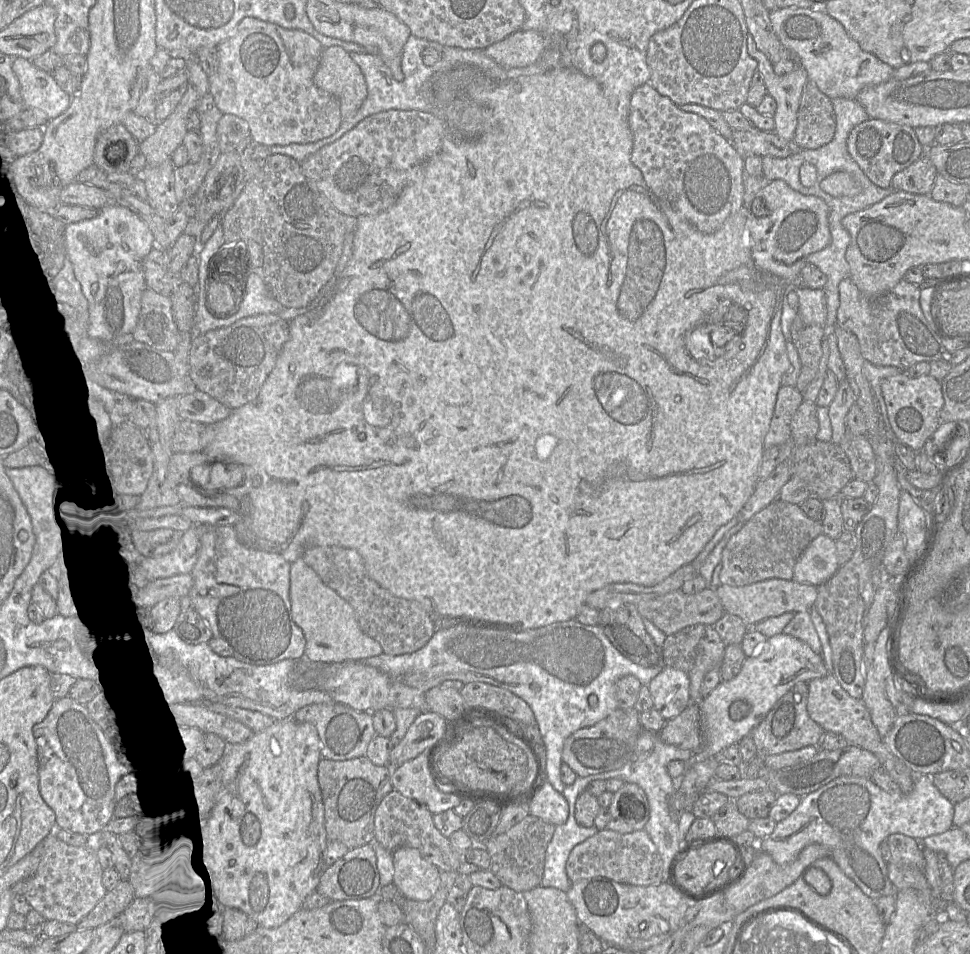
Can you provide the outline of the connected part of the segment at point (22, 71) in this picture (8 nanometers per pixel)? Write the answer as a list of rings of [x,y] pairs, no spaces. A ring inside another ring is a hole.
[[[14,55],[8,57],[23,103],[44,112],[48,120],[68,108],[70,95],[57,84],[50,72],[36,67],[29,59]]]

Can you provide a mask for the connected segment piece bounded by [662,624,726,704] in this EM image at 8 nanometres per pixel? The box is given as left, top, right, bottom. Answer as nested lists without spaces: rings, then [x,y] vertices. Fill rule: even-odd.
[[[695,624],[668,635],[662,647],[662,660],[666,666],[684,671],[690,679],[691,702],[701,704],[701,686],[707,672],[721,666],[726,645],[713,625]]]

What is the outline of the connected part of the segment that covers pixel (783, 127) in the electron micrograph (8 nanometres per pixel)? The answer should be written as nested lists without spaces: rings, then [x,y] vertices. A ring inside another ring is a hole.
[[[750,33],[747,40],[747,50],[749,55],[758,62],[757,70],[763,76],[767,94],[771,95],[777,103],[774,114],[774,132],[781,139],[793,142],[801,96],[808,82],[806,70],[800,66],[787,75],[778,76],[774,71],[774,65],[756,47],[754,38]]]

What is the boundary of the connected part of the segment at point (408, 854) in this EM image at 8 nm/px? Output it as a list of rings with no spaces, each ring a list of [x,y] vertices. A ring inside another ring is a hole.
[[[400,847],[393,852],[393,883],[408,900],[428,901],[439,889],[441,871],[416,848]]]

